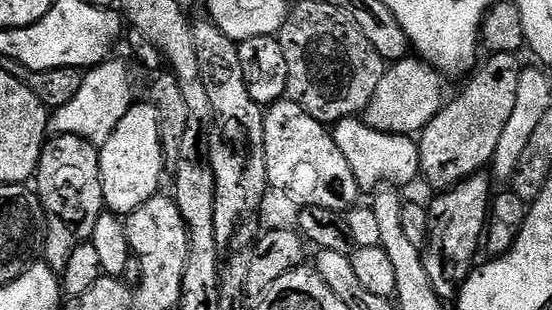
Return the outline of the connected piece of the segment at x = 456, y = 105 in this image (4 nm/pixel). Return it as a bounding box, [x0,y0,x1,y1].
[419,54,523,192]

